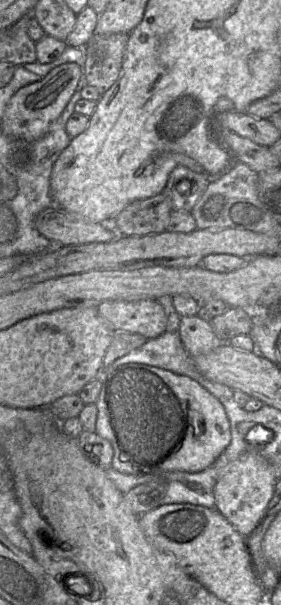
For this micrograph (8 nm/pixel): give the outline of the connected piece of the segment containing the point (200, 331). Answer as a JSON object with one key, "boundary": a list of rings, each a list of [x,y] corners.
{"boundary":[[[196,315],[181,317],[178,334],[190,357],[209,353],[221,343],[210,321],[204,321]]]}

